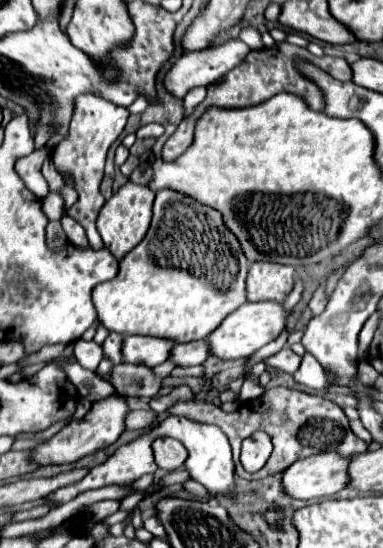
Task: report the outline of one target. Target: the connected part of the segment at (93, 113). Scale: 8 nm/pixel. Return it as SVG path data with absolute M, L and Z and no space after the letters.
M95 94L77 96L75 108L73 108L73 118L71 118L71 130L69 130L67 138L57 148L53 148L53 152L51 152L55 166L59 170L69 172L75 180L75 190L79 194L79 200L75 202L75 206L71 206L67 210L67 214L85 228L91 248L103 248L101 236L95 228L97 214L106 201L99 192L99 184L101 184L101 178L103 178L103 164L105 164L107 150L123 132L127 116L129 116L127 108L117 106L117 104L113 104L113 102L109 102L101 96L95 96Z

